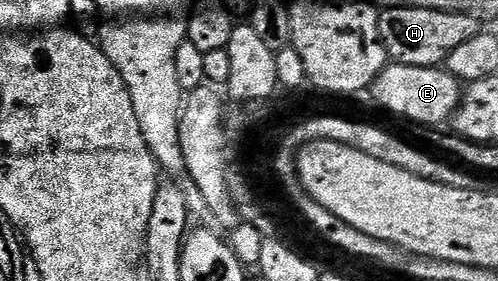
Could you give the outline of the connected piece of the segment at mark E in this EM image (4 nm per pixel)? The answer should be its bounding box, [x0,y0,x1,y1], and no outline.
[370,63,462,125]

